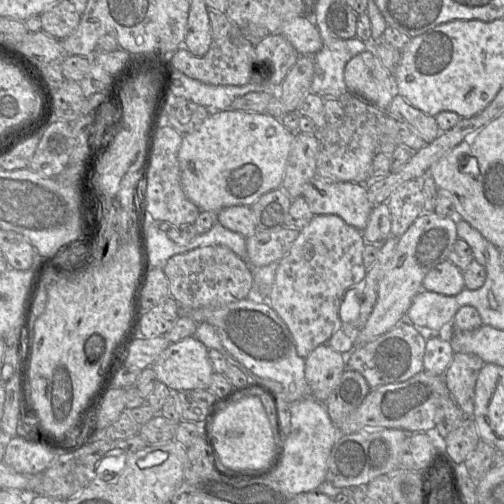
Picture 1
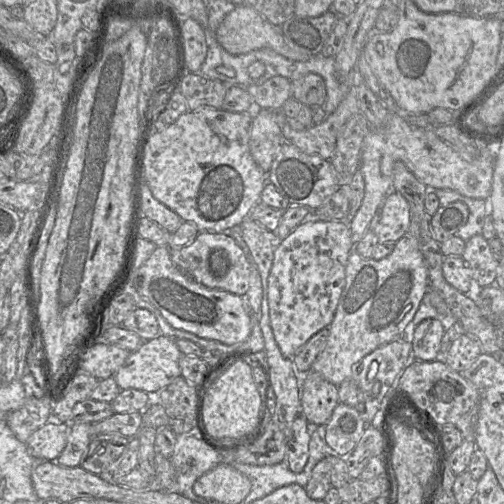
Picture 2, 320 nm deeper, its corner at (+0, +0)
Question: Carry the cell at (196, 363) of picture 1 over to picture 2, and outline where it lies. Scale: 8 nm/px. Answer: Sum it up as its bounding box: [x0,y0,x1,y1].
[113,334,182,393]

